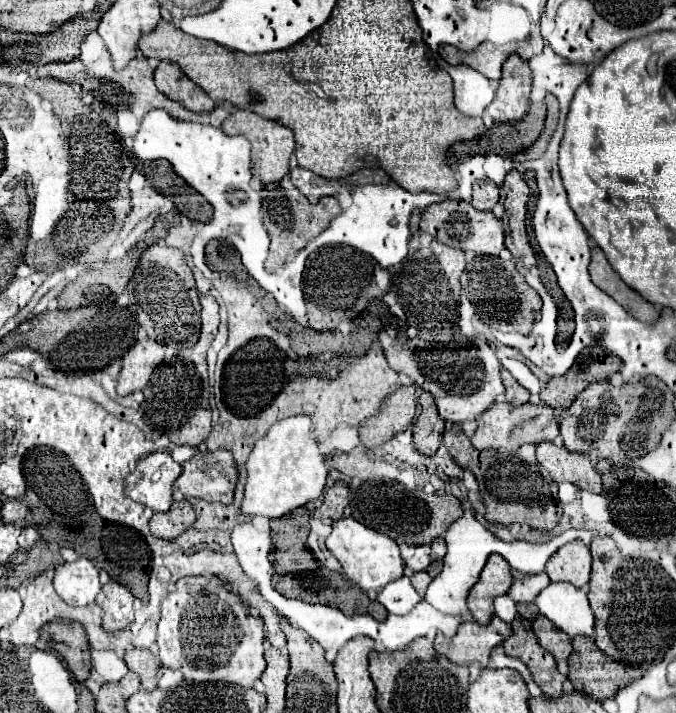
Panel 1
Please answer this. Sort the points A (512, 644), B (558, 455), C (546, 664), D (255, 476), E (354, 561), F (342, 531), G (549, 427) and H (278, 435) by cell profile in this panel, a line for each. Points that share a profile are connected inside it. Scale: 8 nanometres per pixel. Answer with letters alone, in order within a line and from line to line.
A C
B
D H
E F
G

